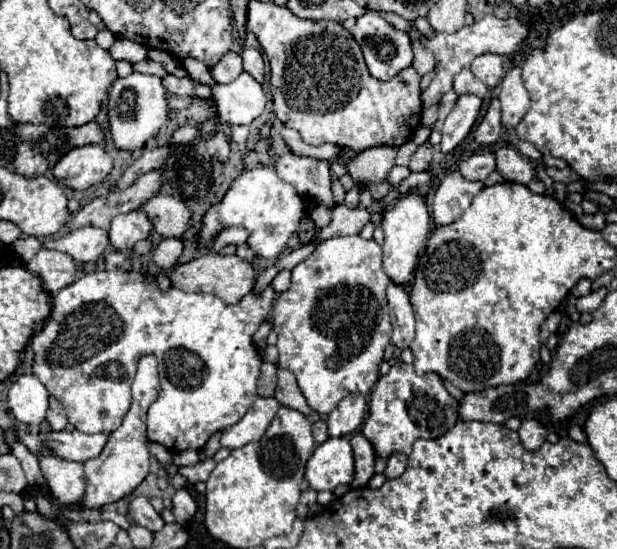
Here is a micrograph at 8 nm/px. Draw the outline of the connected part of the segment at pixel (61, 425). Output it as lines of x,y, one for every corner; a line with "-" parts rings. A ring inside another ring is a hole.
50,396
50,408
48,408
48,416
46,416
46,420
48,420
50,428
52,428
52,430
56,430
56,432
64,430
64,428
66,428
66,424
68,424
66,412
64,412
62,404
60,404
54,396

